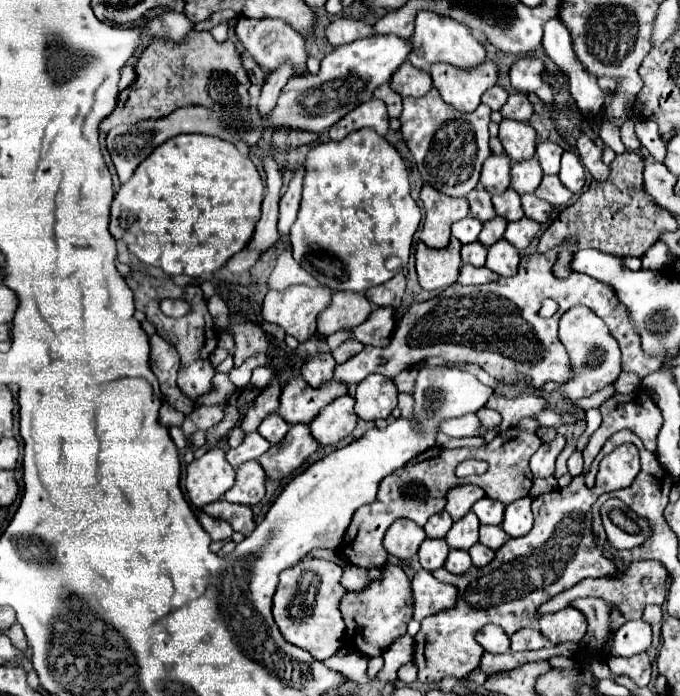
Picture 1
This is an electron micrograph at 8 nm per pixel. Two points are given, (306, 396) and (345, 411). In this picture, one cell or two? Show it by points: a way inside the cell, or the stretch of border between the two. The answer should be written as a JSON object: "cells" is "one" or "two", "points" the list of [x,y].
{"cells":"two","points":[[309,425],[316,418],[316,415],[323,408],[325,408],[325,406],[331,404],[333,400],[336,400],[341,396],[351,394]]}

